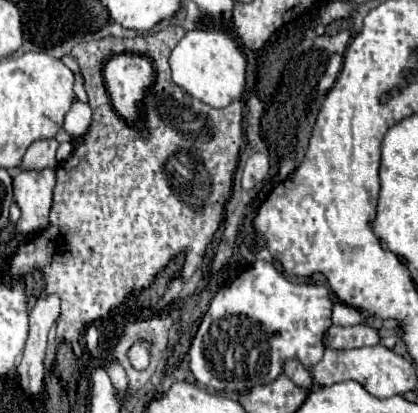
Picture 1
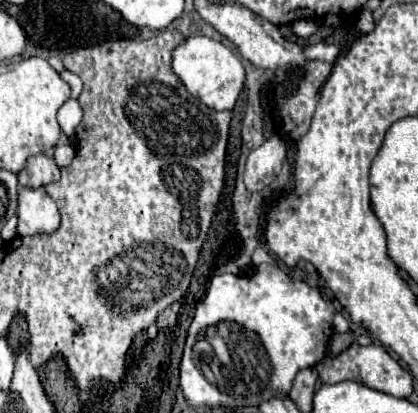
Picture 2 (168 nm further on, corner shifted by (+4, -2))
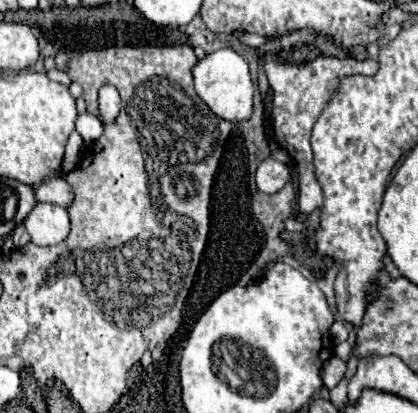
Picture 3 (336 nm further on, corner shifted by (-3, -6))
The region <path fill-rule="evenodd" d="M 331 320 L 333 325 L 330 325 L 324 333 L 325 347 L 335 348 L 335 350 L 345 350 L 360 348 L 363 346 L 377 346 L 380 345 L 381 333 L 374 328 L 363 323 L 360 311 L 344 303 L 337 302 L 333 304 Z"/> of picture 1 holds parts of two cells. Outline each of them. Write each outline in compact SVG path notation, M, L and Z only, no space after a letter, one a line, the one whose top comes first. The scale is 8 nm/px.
M341 301L333 304L331 320L333 325L345 327L363 323L360 311L357 308L341 303Z
M364 323L349 327L330 325L324 333L323 342L325 347L335 350L354 349L380 345L381 335L378 330Z

